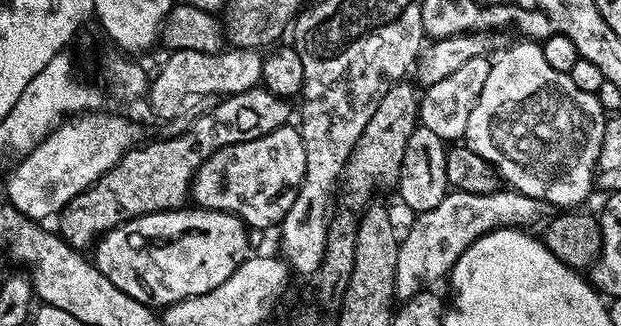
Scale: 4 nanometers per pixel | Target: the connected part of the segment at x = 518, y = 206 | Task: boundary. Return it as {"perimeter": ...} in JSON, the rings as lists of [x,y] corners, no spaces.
{"perimeter":[[[499,188],[492,194],[478,195],[475,189],[456,190],[449,189],[445,198],[429,211],[422,211],[415,215],[416,223],[408,230],[408,235],[403,235],[400,251],[398,252],[398,268],[396,269],[396,297],[405,300],[416,294],[425,293],[429,289],[431,282],[436,282],[439,278],[447,279],[451,275],[454,264],[462,256],[469,244],[475,242],[488,230],[498,230],[501,228],[512,228],[517,224],[528,224],[541,217],[542,202],[538,198],[531,198],[525,194],[519,194],[517,190],[511,188]]]}

